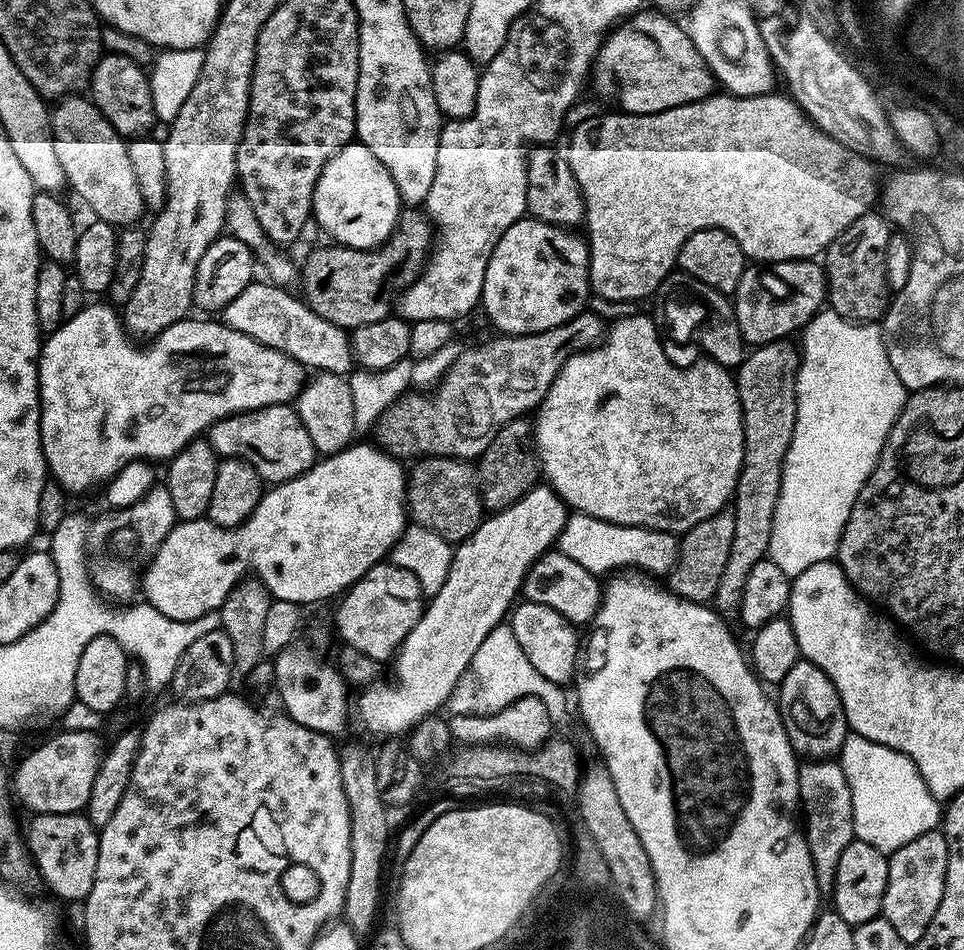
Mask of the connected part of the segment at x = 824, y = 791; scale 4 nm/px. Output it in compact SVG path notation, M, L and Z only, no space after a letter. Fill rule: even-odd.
M832 758L809 759L801 763L798 786L804 835L808 838L808 849L814 862L818 886L821 893L828 894L833 891L835 872L838 870L838 860L842 850L851 844L856 834L850 786L842 766Z

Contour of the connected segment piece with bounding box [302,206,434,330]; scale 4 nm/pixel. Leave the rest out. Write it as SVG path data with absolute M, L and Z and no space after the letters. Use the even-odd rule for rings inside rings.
M420 206L401 207L396 229L378 248L316 248L302 262L302 299L326 322L345 330L385 320L401 292L420 276L434 243L434 229L427 211Z

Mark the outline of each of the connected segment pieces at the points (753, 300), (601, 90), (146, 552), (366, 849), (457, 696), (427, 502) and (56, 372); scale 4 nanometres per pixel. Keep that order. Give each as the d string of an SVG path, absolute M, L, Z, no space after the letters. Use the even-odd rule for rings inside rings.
M815 259L745 267L734 293L736 321L745 345L772 344L791 337L791 332L799 333L825 307L827 294L828 277Z
M659 10L648 11L635 12L605 36L590 73L591 87L596 87L597 94L617 104L617 109L629 116L658 114L674 106L686 106L713 95L718 88L685 25L675 24L671 15Z
M164 486L151 488L144 498L133 505L106 512L105 516L93 519L88 529L88 571L92 577L92 584L101 596L112 602L128 602L135 597L132 596L135 592L137 595L142 584L141 573L162 546L166 534L170 534L170 530L178 522L178 517L174 510L174 502L170 500L168 489Z
M352 752L348 757L345 755L340 762L340 777L348 799L348 809L352 815L350 876L346 886L342 920L357 934L368 931L371 933L372 923L376 920L376 911L380 908L380 875L384 872L384 862L386 866L386 857L390 852L387 816L389 813L380 797L376 781L376 761L371 755L367 756L364 752ZM384 855L386 855L385 860Z
M502 622L478 646L478 650L472 659L472 667L461 676L452 691L452 697L448 700L447 711L454 715L482 715L488 716L494 712L502 711L516 699L526 695L540 698L543 705L549 711L550 718L554 722L568 712L568 704L564 701L565 689L559 684L550 682L530 666L526 654L522 654L522 646L518 646L518 638L514 638L514 630L507 623Z
M425 456L413 464L416 465L406 476L406 511L409 517L449 542L459 542L474 534L486 512L484 500L480 497L477 465L457 460L454 456Z
M89 303L78 314L65 319L64 323L54 329L43 341L40 350L40 445L44 451L44 461L48 463L51 479L59 484L65 493L88 492L91 488L98 487L100 480L102 482L110 481L132 460L167 462L178 455L191 440L203 437L208 429L222 418L234 416L237 412L253 412L266 406L288 404L299 395L301 388L306 383L306 369L297 360L270 346L262 346L262 342L228 327L223 322L215 324L212 321L215 319L212 318L179 320L174 326L164 328L155 338L149 339L145 343L148 345L143 348L140 345L143 343L133 339L128 329L125 328L121 313L115 307L105 304Z

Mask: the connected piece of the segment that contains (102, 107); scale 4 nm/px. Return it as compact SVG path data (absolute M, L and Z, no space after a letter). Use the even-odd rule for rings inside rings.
M117 52L101 55L96 69L92 72L90 99L98 111L125 138L136 138L147 133L152 120L157 119L148 78L149 73L141 65Z

